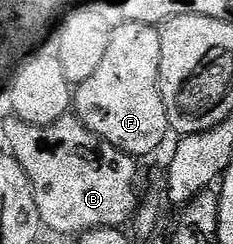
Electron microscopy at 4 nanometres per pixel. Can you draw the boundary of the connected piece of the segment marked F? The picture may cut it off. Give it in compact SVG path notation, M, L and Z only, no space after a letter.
M119 21L111 29L108 40L108 52L100 68L88 76L88 80L77 83L72 94L72 113L80 119L84 128L88 128L103 142L112 144L126 154L133 154L135 159L142 160L145 154L158 150L171 133L168 112L164 112L164 100L160 96L160 29L148 24L132 24Z

